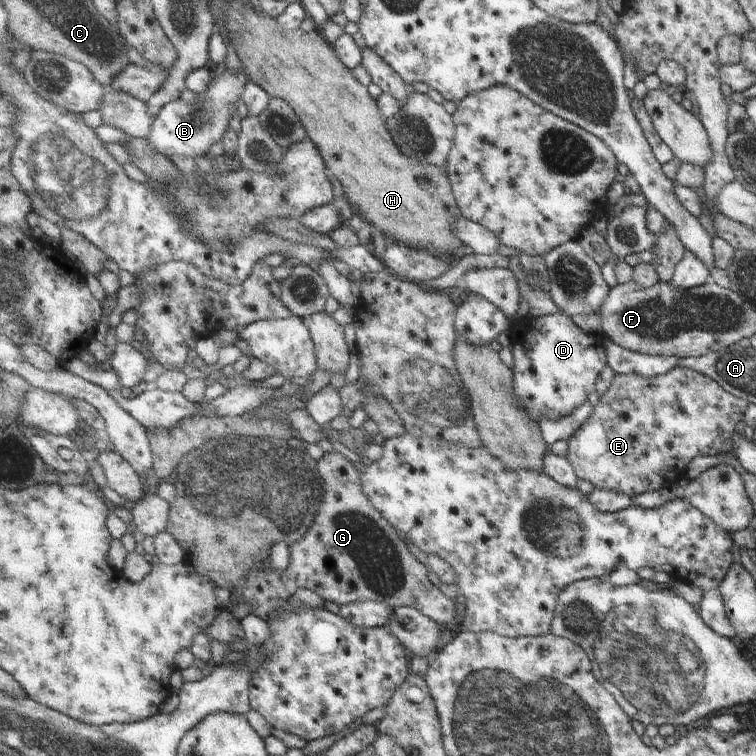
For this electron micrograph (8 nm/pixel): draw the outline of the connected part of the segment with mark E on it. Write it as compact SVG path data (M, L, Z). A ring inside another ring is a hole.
M674 367L665 372L663 375L657 375L649 379L645 379L635 374L628 373L627 375L615 375L611 380L607 391L599 396L597 404L595 404L592 414L583 422L583 425L571 436L567 441L567 454L564 458L572 467L573 473L577 479L581 479L592 484L594 489L602 489L610 492L615 492L627 497L635 498L641 493L658 491L663 488L663 484L671 484L675 480L679 480L685 476L686 466L692 458L696 456L712 456L721 454L721 452L729 452L730 437L735 434L734 426L742 420L742 415L748 406L742 399L736 398L731 394L722 390L713 380L710 380L704 375L698 374L691 370L683 370Z

